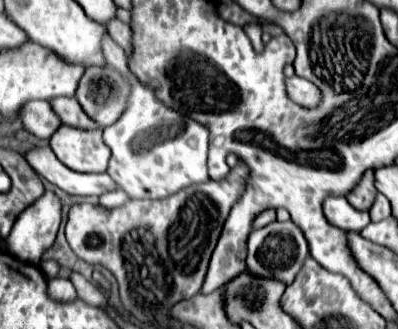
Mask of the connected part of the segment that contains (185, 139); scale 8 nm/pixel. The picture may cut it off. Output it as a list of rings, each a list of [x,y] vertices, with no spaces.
[[[104,38],[104,56],[130,84],[130,96],[122,116],[104,128],[104,142],[112,150],[108,174],[132,198],[166,198],[188,184],[210,180],[208,176],[208,128],[188,116],[168,108],[146,84],[140,84],[128,68],[124,50],[110,38]]]

